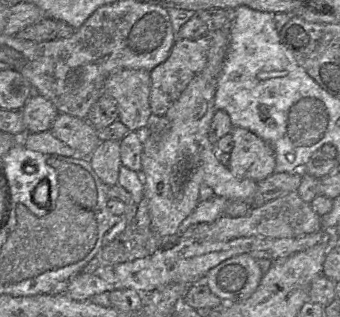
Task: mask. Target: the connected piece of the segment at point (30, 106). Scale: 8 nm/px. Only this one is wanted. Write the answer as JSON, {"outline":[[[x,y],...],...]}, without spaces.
{"outline":[[[42,95],[30,97],[21,111],[27,133],[51,130],[59,114],[55,105]]]}

